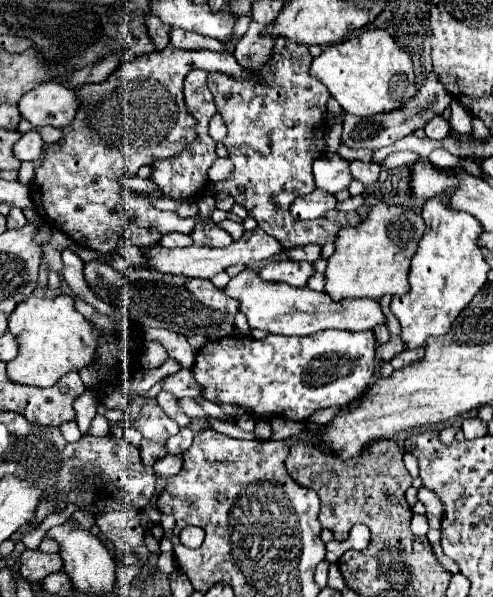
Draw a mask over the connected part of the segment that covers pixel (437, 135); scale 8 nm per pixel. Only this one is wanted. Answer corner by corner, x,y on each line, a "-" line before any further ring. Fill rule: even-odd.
435,116
435,120
429,120
425,126
425,134
433,140
443,140
449,136
449,122
445,116

